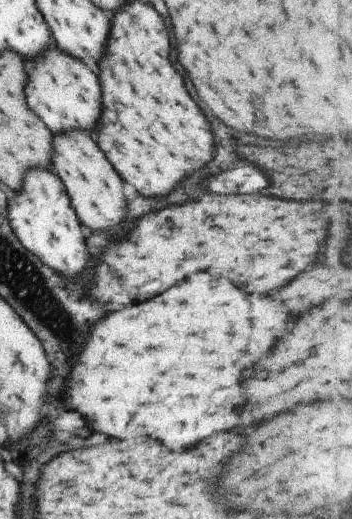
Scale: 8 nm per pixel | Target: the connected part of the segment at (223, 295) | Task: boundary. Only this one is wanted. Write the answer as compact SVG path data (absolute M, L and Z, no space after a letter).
M197 273L193 277L187 277L185 281L173 285L169 291L165 291L163 295L155 297L155 299L149 299L145 303L137 303L133 307L127 307L127 309L121 309L121 311L115 311L111 313L109 317L103 317L89 333L89 339L85 343L85 353L81 351L81 357L75 365L75 399L73 399L73 373L67 381L67 391L65 391L65 403L69 403L73 409L77 409L81 415L85 415L87 419L91 419L93 423L93 429L95 431L105 431L109 437L117 437L117 439L137 439L137 437L149 437L153 441L161 441L163 445L167 445L169 449L173 451L181 451L181 449L187 449L187 447L193 447L197 445L199 441L219 433L217 429L217 407L215 407L215 399L217 399L217 393L219 397L223 395L229 395L231 389L235 389L237 397L239 397L239 389L233 387L233 383L237 381L245 381L247 377L251 377L251 371L253 371L253 365L259 361L261 355L269 353L279 341L281 337L293 329L293 323L295 323L295 317L289 309L281 307L275 303L275 299L271 297L261 297L261 295L247 295L243 293L239 287L235 287L231 281L221 281L221 279L215 279L207 273Z

